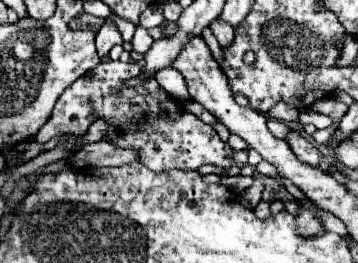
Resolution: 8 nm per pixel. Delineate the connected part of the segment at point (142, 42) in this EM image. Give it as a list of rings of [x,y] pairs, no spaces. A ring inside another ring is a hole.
[[[136,26],[136,32],[134,32],[134,38],[132,38],[132,46],[134,46],[134,50],[140,50],[140,52],[146,52],[148,48],[150,48],[150,44],[152,44],[152,40],[150,40],[150,34],[148,34],[148,30],[144,28],[144,26]]]

